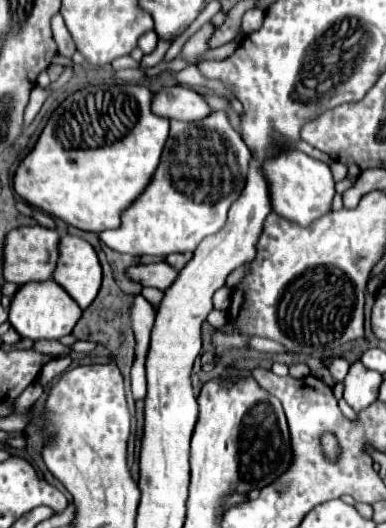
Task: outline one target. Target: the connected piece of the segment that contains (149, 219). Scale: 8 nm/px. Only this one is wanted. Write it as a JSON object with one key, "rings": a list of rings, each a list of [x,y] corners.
{"rings":[[[225,111],[211,113],[199,123],[171,121],[171,133],[163,149],[155,181],[147,193],[123,213],[119,229],[103,231],[99,239],[119,253],[157,255],[195,251],[197,245],[225,227],[231,203],[241,195],[251,151],[229,123]]]}

